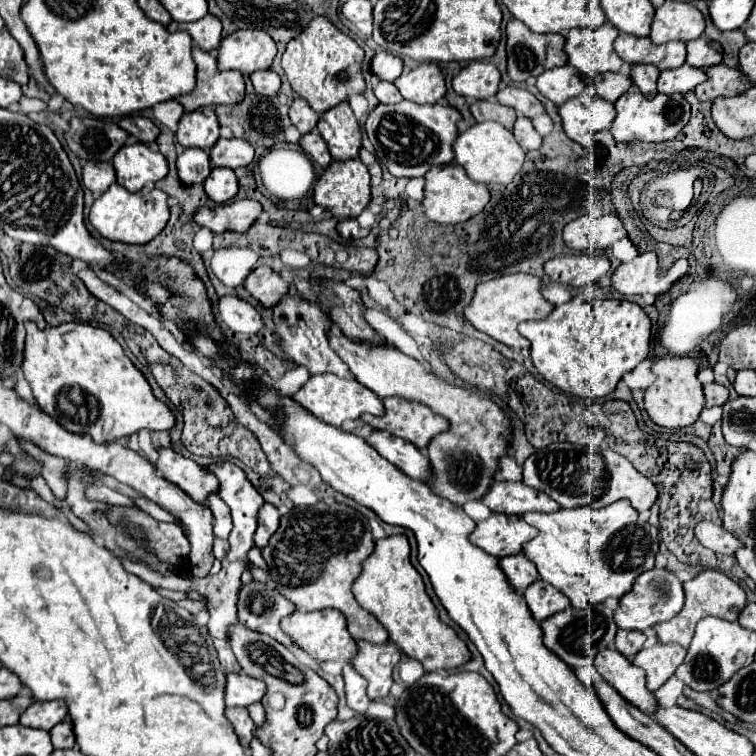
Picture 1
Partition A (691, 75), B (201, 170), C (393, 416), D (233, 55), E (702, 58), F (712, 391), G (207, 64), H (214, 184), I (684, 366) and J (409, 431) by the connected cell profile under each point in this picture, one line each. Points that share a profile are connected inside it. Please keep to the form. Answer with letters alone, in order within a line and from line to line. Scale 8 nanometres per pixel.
A
B
C J
D
E
F
G
H
I

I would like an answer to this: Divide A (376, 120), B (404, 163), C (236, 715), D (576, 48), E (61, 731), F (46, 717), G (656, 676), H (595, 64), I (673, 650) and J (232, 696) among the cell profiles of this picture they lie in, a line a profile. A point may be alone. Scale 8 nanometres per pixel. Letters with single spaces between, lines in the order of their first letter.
A B
C
D H
E
F
G I
J

